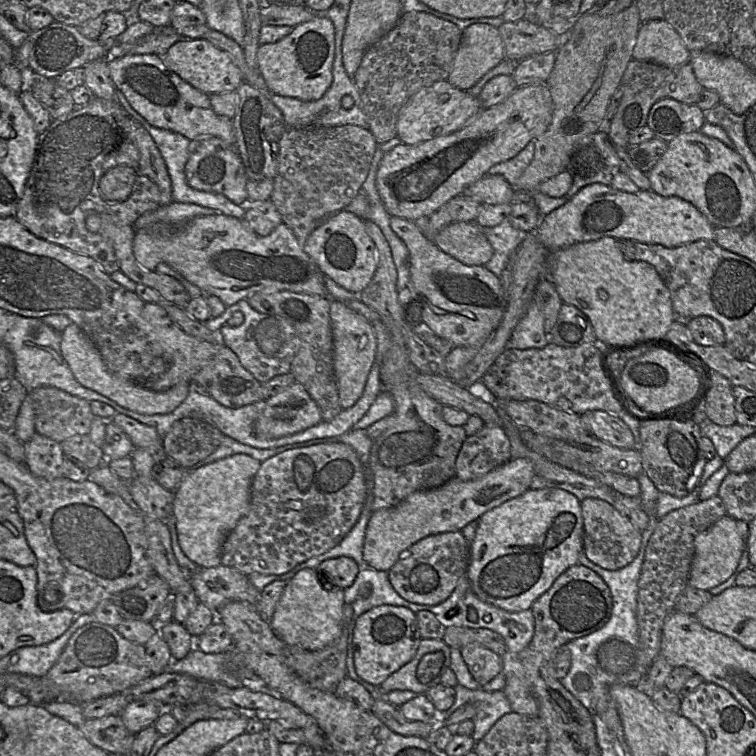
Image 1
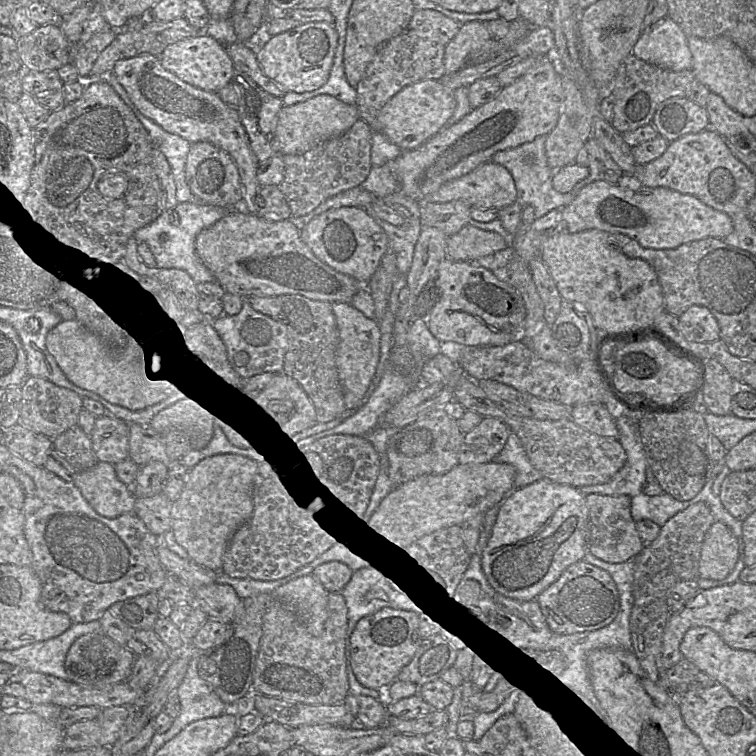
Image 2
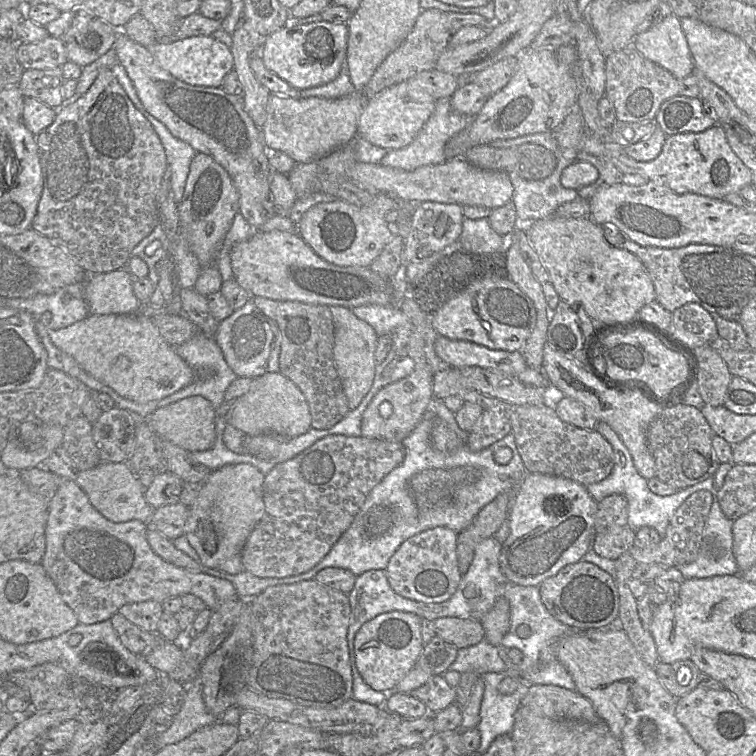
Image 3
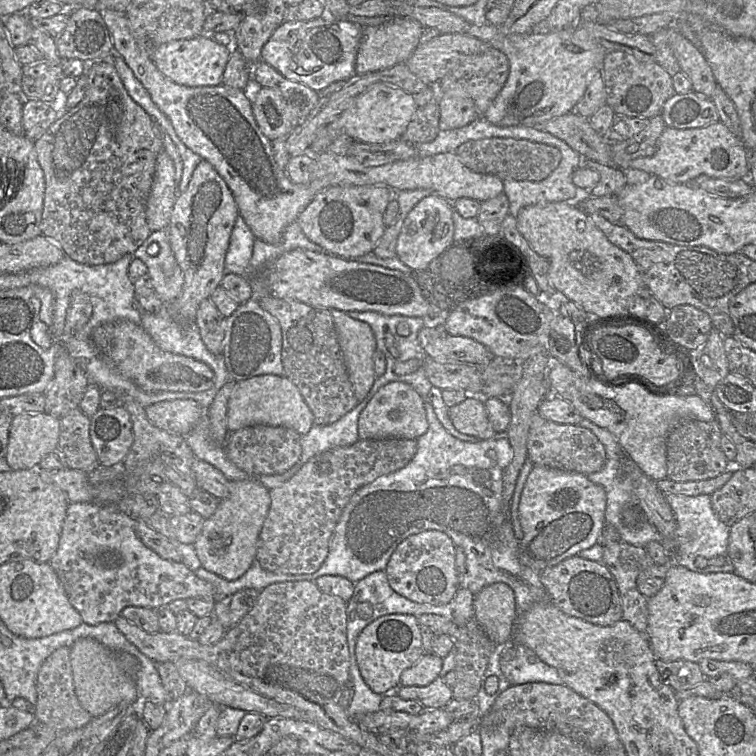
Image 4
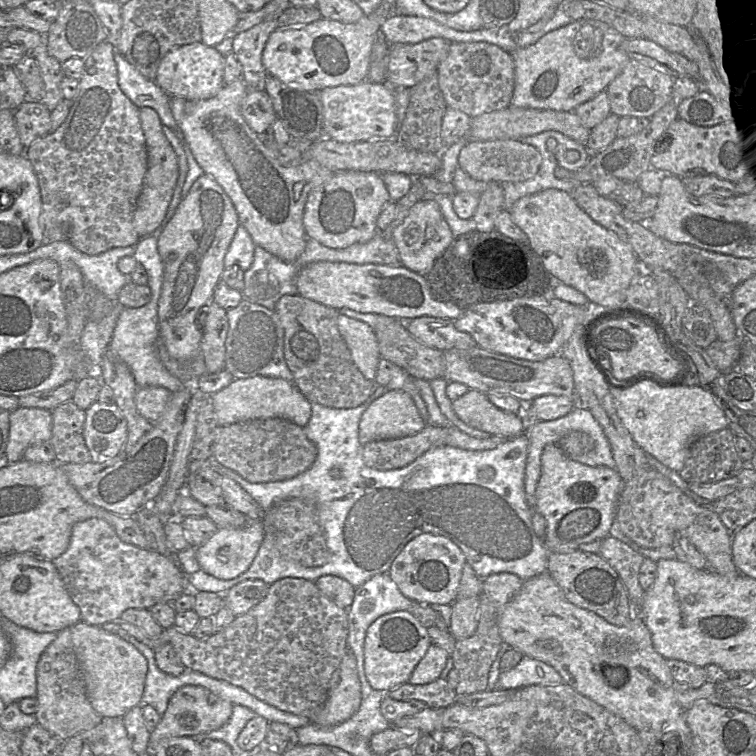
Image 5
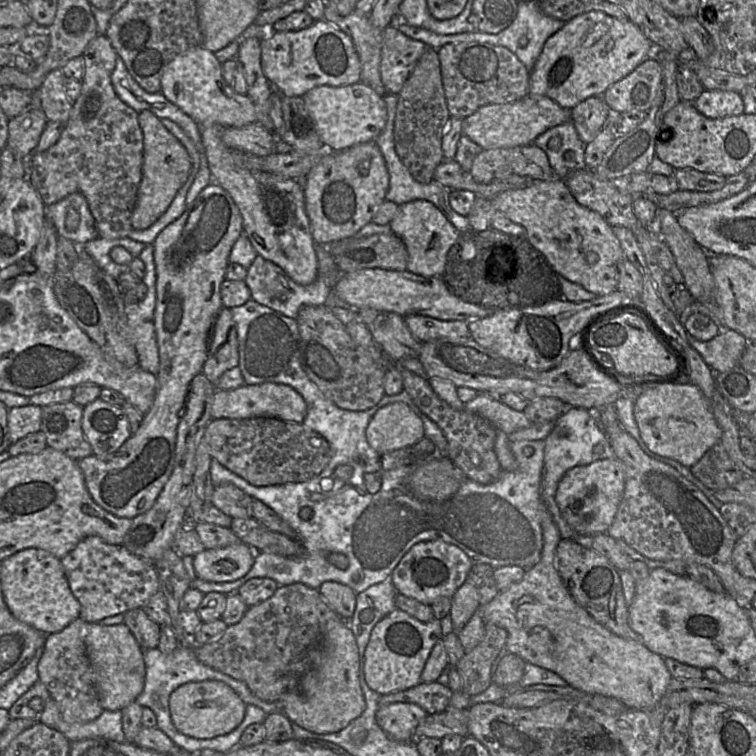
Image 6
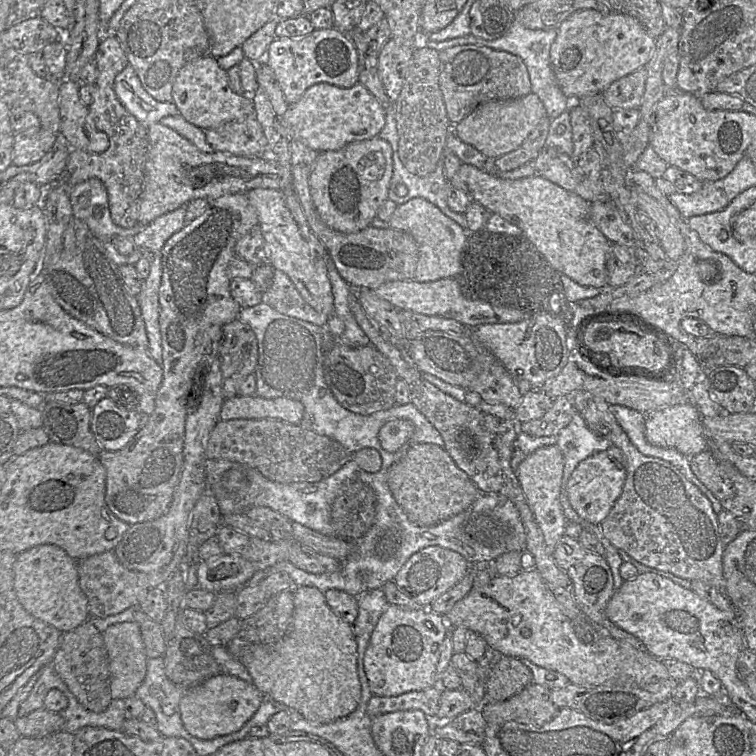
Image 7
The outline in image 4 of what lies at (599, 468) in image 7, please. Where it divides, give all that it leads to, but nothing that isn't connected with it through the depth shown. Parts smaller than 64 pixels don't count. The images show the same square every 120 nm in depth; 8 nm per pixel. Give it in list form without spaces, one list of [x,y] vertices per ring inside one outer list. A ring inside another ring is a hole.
[[[534,466],[519,502],[519,520],[523,532],[518,549],[519,562],[541,573],[582,550],[599,543],[606,525],[606,492],[584,474],[544,466]]]

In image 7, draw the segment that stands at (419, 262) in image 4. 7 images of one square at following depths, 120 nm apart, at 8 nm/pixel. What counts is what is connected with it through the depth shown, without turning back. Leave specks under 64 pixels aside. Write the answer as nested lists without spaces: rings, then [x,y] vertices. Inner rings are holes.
[[[422,197],[411,198],[397,205],[387,223],[390,228],[410,233],[418,244],[419,260],[414,281],[431,282],[442,278],[454,278],[460,273],[468,230],[445,215],[436,205]]]

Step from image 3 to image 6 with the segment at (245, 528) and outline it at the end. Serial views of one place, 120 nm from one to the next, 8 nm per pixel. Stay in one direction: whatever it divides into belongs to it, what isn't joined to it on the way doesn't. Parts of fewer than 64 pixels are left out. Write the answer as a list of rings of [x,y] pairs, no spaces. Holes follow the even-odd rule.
[[[240,542],[196,554],[193,566],[196,577],[209,582],[232,582],[243,577],[254,563],[255,551]]]

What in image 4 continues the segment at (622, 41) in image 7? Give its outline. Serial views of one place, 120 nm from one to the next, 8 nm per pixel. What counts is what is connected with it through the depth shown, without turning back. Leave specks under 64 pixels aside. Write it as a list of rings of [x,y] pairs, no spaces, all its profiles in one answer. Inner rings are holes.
[[[489,23],[482,26],[470,25],[466,32],[503,52],[509,59],[510,73],[498,95],[482,115],[487,121],[497,126],[531,126],[547,121],[555,116],[574,112],[574,107],[583,97],[588,74],[592,69],[603,70],[607,51],[596,43],[584,29],[566,27],[547,33],[503,33],[502,27]]]

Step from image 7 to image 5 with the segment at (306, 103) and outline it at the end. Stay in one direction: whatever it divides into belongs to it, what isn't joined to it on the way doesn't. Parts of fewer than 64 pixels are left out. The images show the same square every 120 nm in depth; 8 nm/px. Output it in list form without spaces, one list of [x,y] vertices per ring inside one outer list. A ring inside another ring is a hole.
[[[367,80],[355,85],[327,87],[318,92],[323,107],[325,138],[338,142],[360,142],[391,138],[396,131],[396,103],[394,89],[388,84]]]

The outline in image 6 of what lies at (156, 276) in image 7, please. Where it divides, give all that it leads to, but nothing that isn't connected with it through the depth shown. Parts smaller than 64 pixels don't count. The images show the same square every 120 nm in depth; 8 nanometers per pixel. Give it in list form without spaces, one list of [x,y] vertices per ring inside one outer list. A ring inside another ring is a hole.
[[[153,244],[146,245],[138,258],[145,264],[146,274],[142,280],[147,287],[147,294],[142,301],[126,305],[125,313],[138,365],[157,376],[160,356],[155,330],[156,269]]]

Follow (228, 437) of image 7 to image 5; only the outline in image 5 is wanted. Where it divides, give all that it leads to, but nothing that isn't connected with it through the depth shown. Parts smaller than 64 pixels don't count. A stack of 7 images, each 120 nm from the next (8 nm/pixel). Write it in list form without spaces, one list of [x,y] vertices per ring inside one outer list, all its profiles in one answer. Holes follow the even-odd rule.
[[[281,418],[251,419],[219,426],[212,457],[249,482],[274,482],[306,471],[316,460],[317,447],[308,439],[304,428],[291,421]]]

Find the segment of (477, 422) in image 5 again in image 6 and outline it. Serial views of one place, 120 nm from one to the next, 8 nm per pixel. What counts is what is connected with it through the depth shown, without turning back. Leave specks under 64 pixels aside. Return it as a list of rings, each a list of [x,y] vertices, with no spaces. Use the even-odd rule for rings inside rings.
[[[478,393],[464,404],[464,410],[484,418],[498,431],[507,435],[531,424],[523,412],[491,399],[487,393]]]

